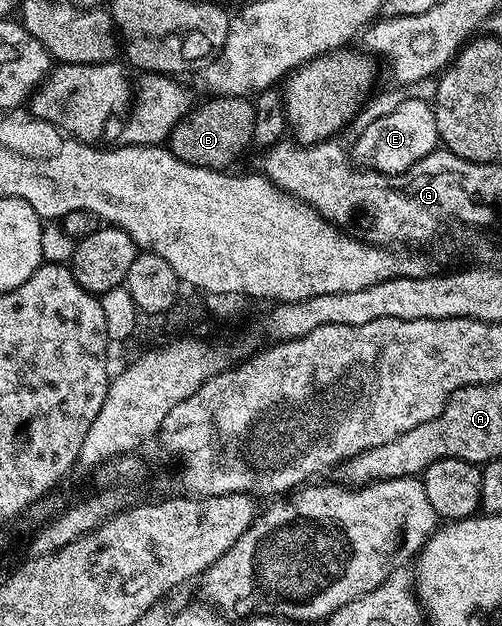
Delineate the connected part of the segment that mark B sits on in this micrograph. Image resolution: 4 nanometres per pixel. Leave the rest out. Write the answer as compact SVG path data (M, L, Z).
M211 96L194 107L188 113L186 118L180 120L175 125L171 137L169 139L169 149L173 156L177 156L177 160L185 160L185 164L193 164L201 168L209 168L210 170L226 171L239 157L243 154L246 146L252 145L251 137L253 136L253 116L255 108L250 97L246 98L221 98Z

